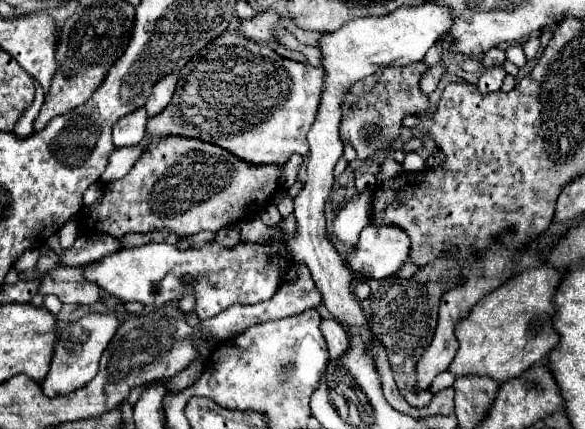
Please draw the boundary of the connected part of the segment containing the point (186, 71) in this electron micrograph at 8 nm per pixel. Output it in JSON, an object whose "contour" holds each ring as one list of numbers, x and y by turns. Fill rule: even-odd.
{"contour":[[225,31,179,71,177,91,163,113,149,117,145,139,135,147,115,149,101,183,127,175,143,153,147,137,167,133,199,137,255,165,285,163,293,153,307,155,307,133,315,123,323,85,325,69,285,59,267,45]]}

